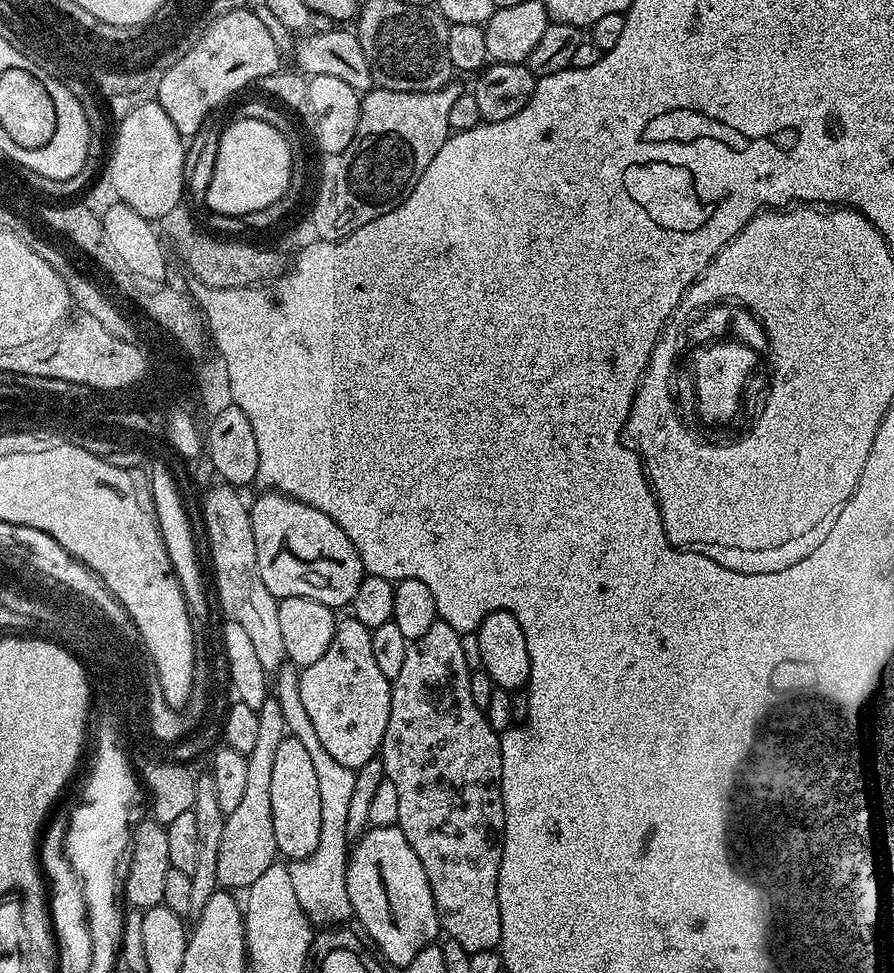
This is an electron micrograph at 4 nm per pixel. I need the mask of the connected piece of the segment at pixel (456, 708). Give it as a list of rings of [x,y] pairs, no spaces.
[[[437,618],[434,626],[422,634],[422,638],[411,641],[406,650],[406,659],[402,661],[402,670],[398,678],[392,681],[392,697],[390,698],[390,722],[386,722],[386,734],[382,738],[379,758],[384,767],[384,779],[394,782],[394,791],[398,794],[398,826],[402,834],[406,834],[406,842],[418,854],[418,862],[422,862],[422,870],[426,870],[426,882],[430,882],[430,894],[434,894],[434,906],[438,910],[438,918],[443,935],[447,939],[458,942],[469,954],[476,951],[499,949],[502,934],[502,918],[498,910],[498,866],[502,866],[502,842],[504,841],[504,803],[502,802],[502,750],[499,735],[488,721],[485,709],[474,704],[470,694],[471,671],[468,656],[464,653],[461,633],[455,632],[448,623]]]

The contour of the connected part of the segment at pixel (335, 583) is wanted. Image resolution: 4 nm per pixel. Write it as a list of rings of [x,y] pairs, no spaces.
[[[265,491],[250,504],[252,515],[254,543],[258,556],[258,574],[261,575],[263,585],[278,601],[286,598],[314,598],[314,602],[322,602],[328,608],[340,610],[340,607],[351,605],[354,590],[365,576],[362,558],[358,558],[358,550],[354,542],[322,510],[314,510],[314,506],[306,506],[295,500],[293,496],[286,496],[282,492]]]

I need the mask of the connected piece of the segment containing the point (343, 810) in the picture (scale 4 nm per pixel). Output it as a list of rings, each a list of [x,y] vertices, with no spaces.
[[[284,666],[275,673],[274,699],[282,706],[285,729],[291,735],[296,736],[298,742],[302,742],[302,746],[306,746],[306,751],[310,754],[314,774],[318,778],[318,798],[322,798],[322,834],[318,834],[318,847],[314,850],[314,854],[310,854],[304,860],[293,860],[288,864],[290,883],[294,885],[294,895],[298,898],[298,906],[302,906],[302,910],[307,914],[313,925],[344,926],[353,919],[350,898],[346,890],[346,870],[348,869],[350,855],[350,841],[346,836],[346,820],[349,817],[350,798],[353,797],[357,769],[342,766],[342,762],[336,761],[326,751],[326,746],[322,746],[322,742],[310,722],[310,717],[306,715],[306,706],[302,706],[300,672],[295,667]]]

